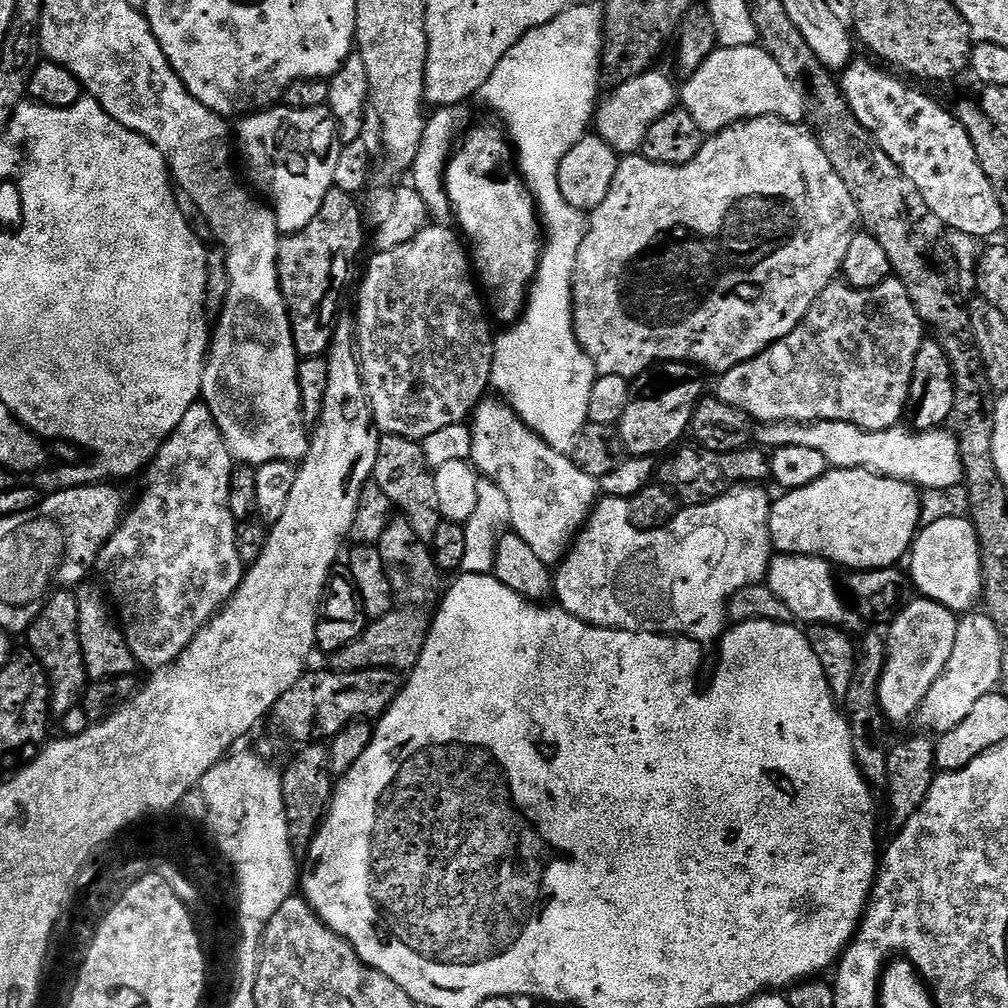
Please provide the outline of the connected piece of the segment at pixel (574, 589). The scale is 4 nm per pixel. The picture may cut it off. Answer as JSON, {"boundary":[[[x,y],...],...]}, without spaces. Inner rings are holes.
{"boundary":[[[736,486],[731,490],[719,495],[714,500],[708,500],[704,504],[693,504],[677,511],[675,519],[665,526],[656,528],[652,532],[642,532],[635,528],[631,522],[626,522],[626,502],[622,498],[604,496],[592,509],[587,524],[580,530],[576,543],[568,550],[566,559],[555,569],[554,572],[554,596],[559,607],[564,608],[585,624],[591,624],[593,628],[618,628],[622,632],[655,632],[657,634],[675,634],[680,638],[691,638],[697,642],[704,640],[719,641],[726,631],[726,625],[730,620],[730,601],[733,596],[739,595],[744,588],[755,588],[765,583],[768,575],[769,564],[774,557],[772,535],[768,519],[772,513],[773,501],[760,486]],[[691,600],[700,600],[700,620],[688,620],[688,603]]]}

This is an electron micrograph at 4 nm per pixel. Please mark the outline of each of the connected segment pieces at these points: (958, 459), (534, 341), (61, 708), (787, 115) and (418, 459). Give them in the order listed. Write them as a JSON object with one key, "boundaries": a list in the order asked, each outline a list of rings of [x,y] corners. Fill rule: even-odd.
{"boundaries":[[[[818,420],[814,424],[766,424],[757,427],[755,439],[765,449],[806,447],[816,450],[833,468],[865,468],[880,476],[905,480],[921,490],[927,488],[952,488],[964,479],[964,457],[960,454],[960,442],[948,430],[915,432],[907,427],[887,428],[885,432],[865,432],[864,429],[838,422]],[[764,444],[765,445],[764,445]],[[768,447],[768,448],[767,448]]],[[[577,2],[573,8],[567,8],[562,14],[558,14],[550,22],[546,22],[537,28],[531,28],[522,39],[517,42],[512,49],[505,54],[502,62],[498,62],[498,66],[494,70],[494,74],[490,74],[490,78],[484,83],[484,87],[480,89],[479,99],[484,99],[498,115],[501,116],[503,127],[506,129],[509,141],[513,144],[518,159],[518,172],[525,184],[528,186],[529,192],[532,193],[532,199],[536,201],[537,209],[544,210],[548,204],[548,196],[552,196],[552,244],[550,240],[550,252],[552,248],[552,276],[544,276],[545,274],[537,275],[532,281],[532,287],[528,294],[528,302],[524,310],[522,322],[515,326],[509,327],[508,332],[504,337],[495,341],[496,353],[492,359],[492,383],[493,389],[497,388],[499,395],[506,398],[507,403],[513,408],[517,415],[520,416],[520,421],[525,426],[536,432],[541,439],[554,449],[555,452],[565,454],[571,453],[573,446],[576,445],[576,440],[580,437],[580,432],[584,429],[584,425],[589,423],[588,411],[590,410],[590,394],[594,390],[594,382],[598,375],[596,368],[592,365],[592,359],[587,356],[582,350],[582,346],[578,342],[575,330],[572,329],[572,275],[576,269],[576,259],[578,258],[578,250],[584,241],[586,231],[586,216],[574,206],[570,206],[570,202],[566,202],[566,198],[562,198],[562,190],[558,186],[558,170],[562,158],[566,158],[566,154],[573,148],[575,144],[589,131],[590,125],[594,120],[594,113],[598,107],[598,97],[601,95],[600,84],[602,85],[602,57],[604,54],[604,13],[599,7],[596,8],[592,4],[584,4]]],[[[58,590],[48,598],[39,618],[29,628],[26,636],[33,649],[30,650],[47,674],[49,709],[55,717],[64,716],[81,705],[90,678],[81,648],[79,599],[68,592],[71,591]]],[[[751,44],[738,48],[717,47],[716,51],[710,54],[710,58],[706,58],[706,62],[685,80],[688,81],[685,82],[684,88],[682,84],[678,92],[683,111],[688,112],[694,122],[698,122],[705,134],[722,132],[743,120],[757,120],[760,116],[777,116],[779,120],[788,120],[792,124],[801,123],[806,116],[802,94],[793,86],[790,78],[786,78],[782,66],[774,62],[772,55],[763,46]]],[[[381,435],[380,445],[378,446],[378,458],[376,459],[377,469],[374,473],[374,483],[382,489],[383,492],[389,494],[397,494],[400,492],[401,500],[398,500],[398,508],[406,517],[409,524],[412,525],[414,534],[418,534],[418,538],[425,542],[431,542],[438,526],[442,522],[440,511],[437,510],[435,503],[436,499],[436,478],[431,471],[427,459],[424,456],[423,447],[417,441],[407,440],[401,436],[386,436]]]]}

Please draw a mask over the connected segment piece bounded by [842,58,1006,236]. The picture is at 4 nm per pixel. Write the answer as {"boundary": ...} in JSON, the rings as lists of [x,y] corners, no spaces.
{"boundary":[[[853,59],[842,74],[842,91],[850,110],[854,110],[854,118],[866,126],[868,133],[876,139],[878,146],[882,146],[882,150],[886,150],[886,154],[890,154],[902,174],[906,174],[906,178],[918,186],[922,198],[926,198],[926,206],[938,214],[945,228],[953,233],[961,232],[964,236],[992,236],[995,232],[1002,231],[1006,213],[994,194],[994,186],[990,186],[986,174],[982,174],[982,166],[978,162],[978,154],[974,154],[968,131],[949,109],[947,112],[924,93],[915,92],[910,85],[903,84],[899,75],[896,77],[888,72],[879,72],[871,64],[873,61],[868,60]]]}

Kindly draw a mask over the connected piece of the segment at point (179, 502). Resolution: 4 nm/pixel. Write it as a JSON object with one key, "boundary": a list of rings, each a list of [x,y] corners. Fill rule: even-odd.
{"boundary":[[[197,402],[182,422],[161,444],[150,461],[144,480],[144,493],[126,515],[100,551],[99,567],[104,567],[104,580],[116,599],[115,611],[132,659],[147,670],[173,664],[192,644],[192,640],[240,588],[246,566],[238,554],[236,529],[238,521],[230,514],[230,478],[234,461],[214,414]]]}

